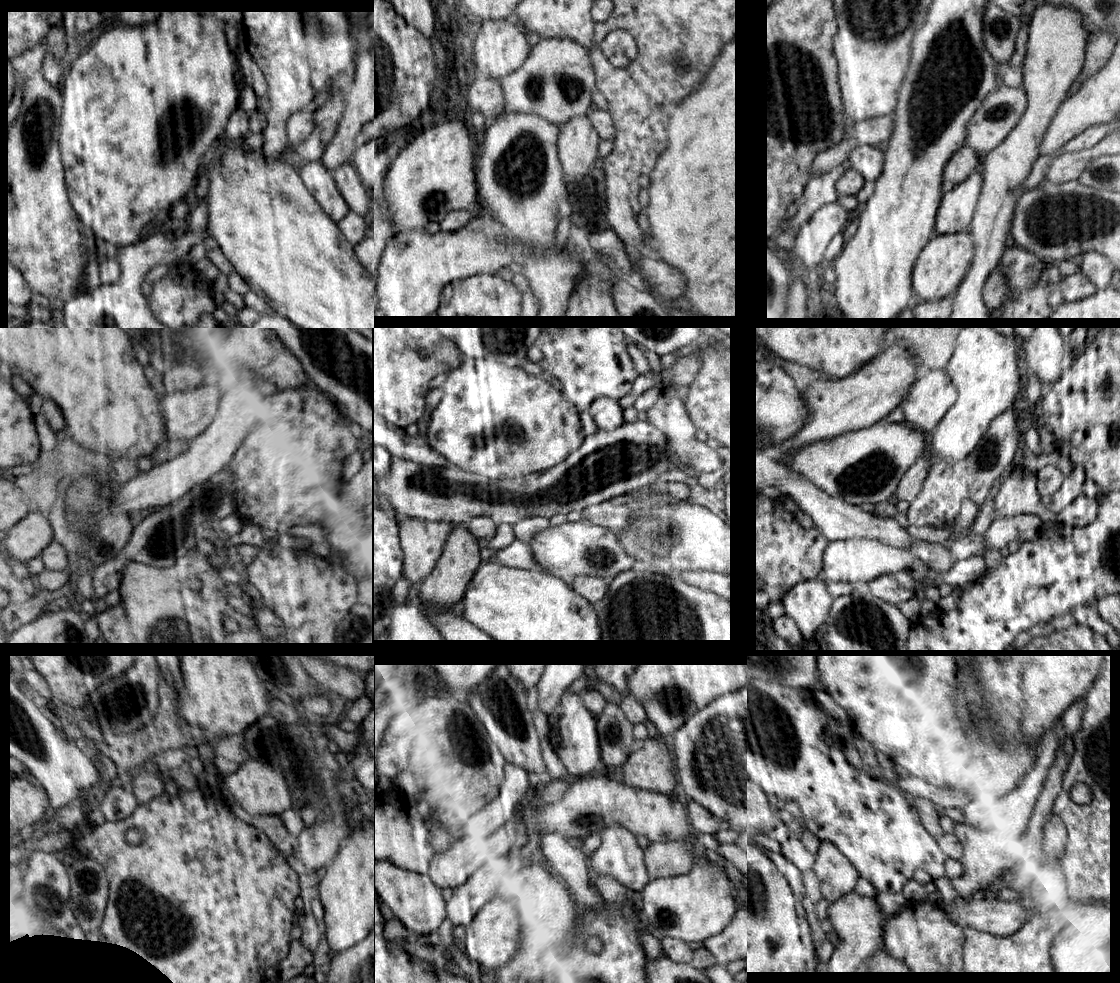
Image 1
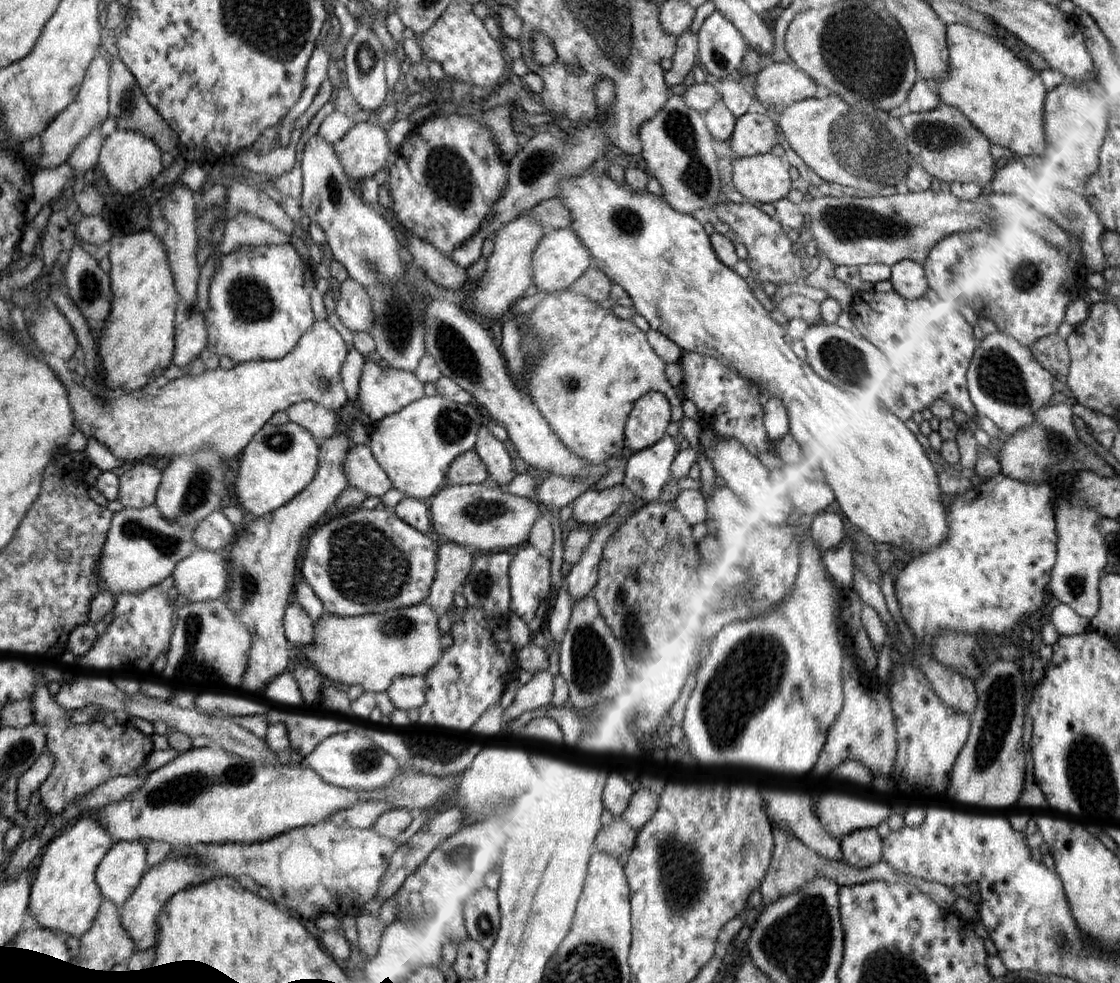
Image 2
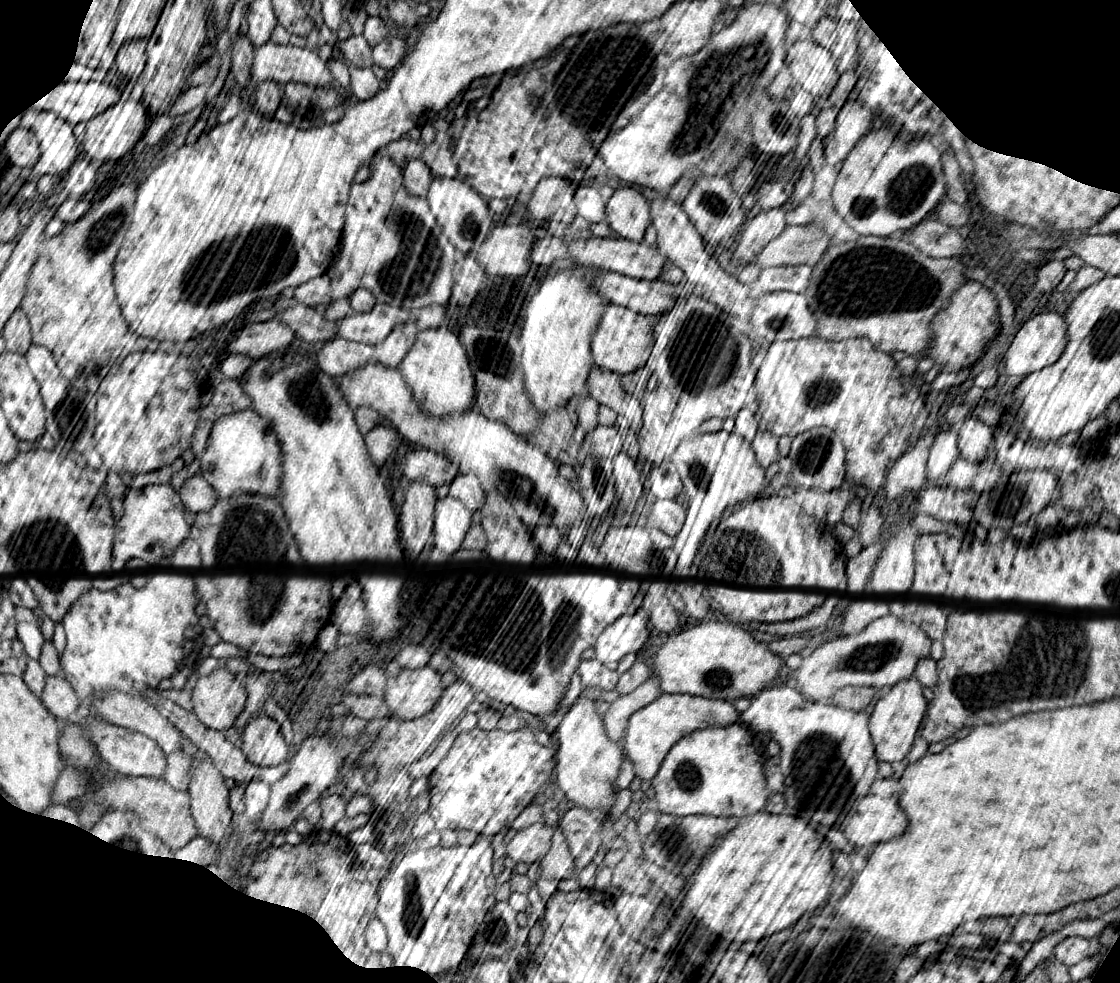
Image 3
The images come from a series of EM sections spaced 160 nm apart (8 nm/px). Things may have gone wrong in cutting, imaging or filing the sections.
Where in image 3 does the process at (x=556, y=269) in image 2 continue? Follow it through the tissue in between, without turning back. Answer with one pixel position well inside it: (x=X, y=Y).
(x=414, y=694)

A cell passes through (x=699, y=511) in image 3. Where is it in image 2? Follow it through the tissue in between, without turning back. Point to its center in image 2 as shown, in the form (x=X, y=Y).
(x=371, y=649)

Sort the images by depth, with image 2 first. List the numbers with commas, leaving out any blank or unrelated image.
2, 1, 3

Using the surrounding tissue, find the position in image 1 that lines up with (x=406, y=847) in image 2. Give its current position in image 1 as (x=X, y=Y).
(x=1079, y=111)

